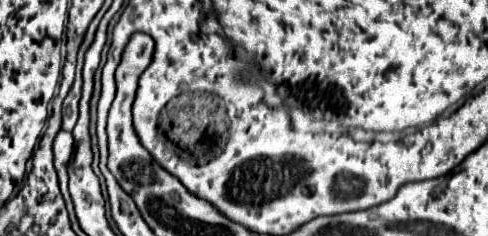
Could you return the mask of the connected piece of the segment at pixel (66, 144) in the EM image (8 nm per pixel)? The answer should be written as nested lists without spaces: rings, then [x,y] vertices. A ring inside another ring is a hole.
[[[59,130],[57,138],[53,142],[53,152],[55,152],[55,168],[57,168],[57,174],[59,174],[63,190],[65,190],[65,186],[67,186],[67,164],[73,156],[73,136],[71,136],[71,132]]]

